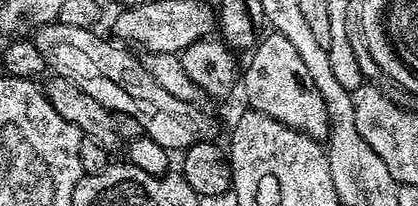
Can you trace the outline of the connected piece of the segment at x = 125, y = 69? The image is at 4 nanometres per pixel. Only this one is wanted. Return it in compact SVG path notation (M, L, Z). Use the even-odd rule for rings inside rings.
M55 21L37 30L34 41L38 52L45 58L47 69L52 70L55 77L70 80L70 84L82 88L86 96L94 96L94 100L107 110L134 116L134 120L142 124L144 134L166 151L183 152L194 144L210 142L217 137L211 120L199 110L201 107L197 103L170 96L170 92L166 92L166 88L146 72L143 61L131 54L131 49L115 41L107 42L96 33L95 29L70 28L70 24Z

